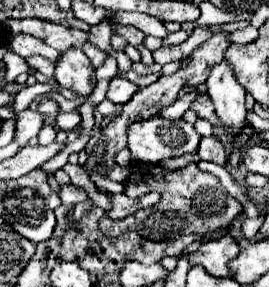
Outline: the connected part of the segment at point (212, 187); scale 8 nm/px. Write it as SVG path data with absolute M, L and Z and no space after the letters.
M132 162L132 176L126 182L126 194L136 198L136 196L144 196L144 192L160 192L162 198L158 204L138 210L136 214L124 220L112 220L108 216L102 218L100 230L108 236L120 236L124 232L134 230L148 240L174 240L184 234L204 236L230 226L230 222L242 210L242 204L228 194L228 190L222 186L218 176L200 172L196 164L190 164L182 170L164 170L158 164Z

